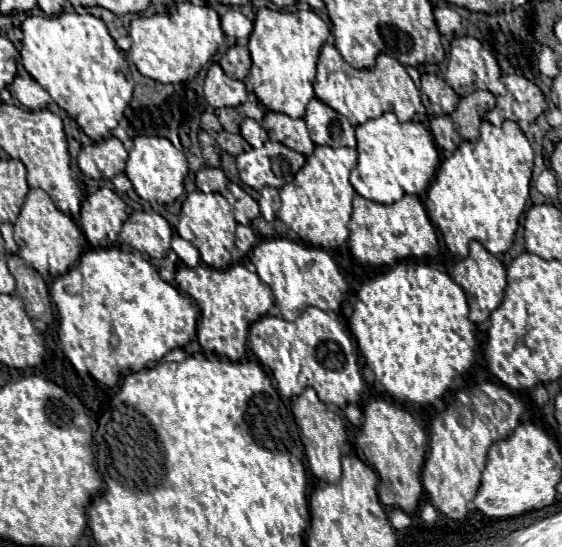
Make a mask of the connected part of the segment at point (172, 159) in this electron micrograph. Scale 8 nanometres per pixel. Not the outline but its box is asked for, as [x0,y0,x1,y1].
[126,136,188,204]

